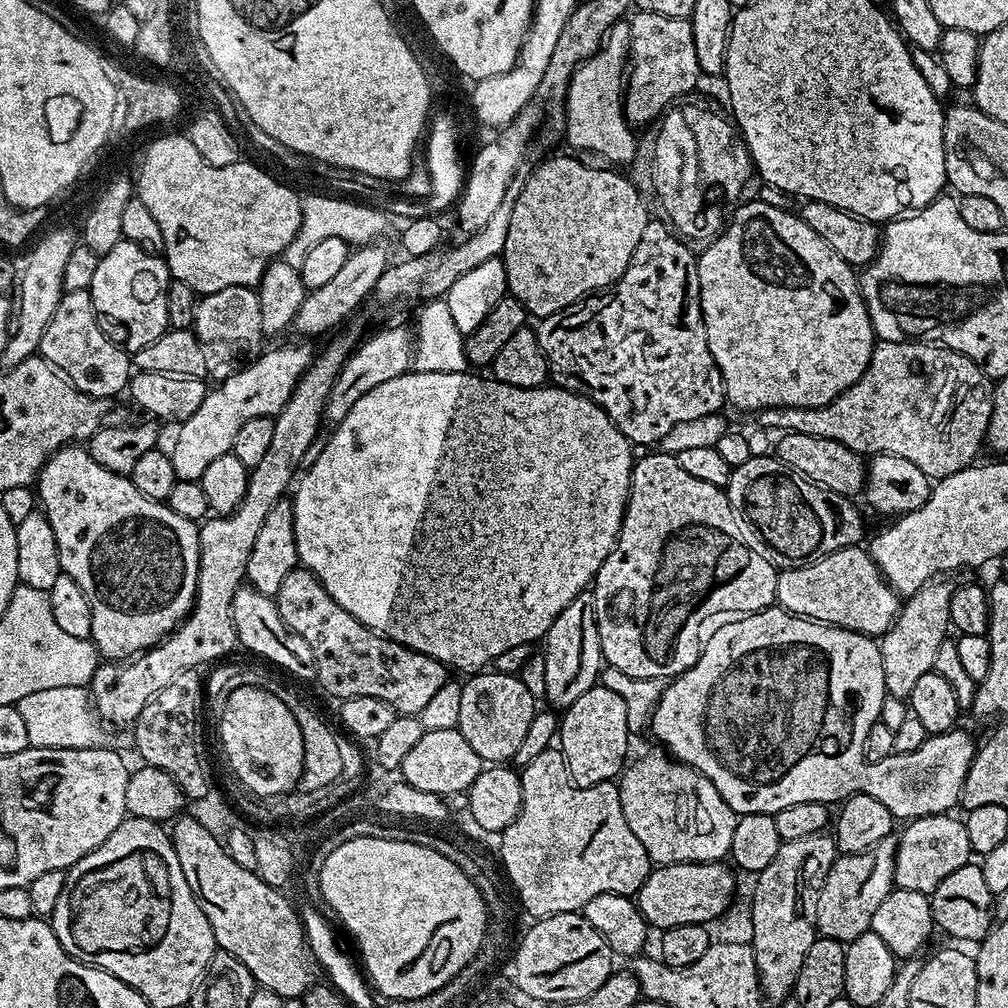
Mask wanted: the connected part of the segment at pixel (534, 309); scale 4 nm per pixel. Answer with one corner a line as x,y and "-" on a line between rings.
571,155
556,156
538,165
532,177
525,182
524,189
521,187
517,191
502,259
508,292
522,302
524,309
533,317
549,316
601,290
611,289
626,270
642,238
642,230
646,230
650,213
639,190
626,177
606,169
604,166
583,164

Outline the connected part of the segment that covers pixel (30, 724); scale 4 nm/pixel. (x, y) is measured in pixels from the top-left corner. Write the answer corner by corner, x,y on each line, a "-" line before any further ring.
64,686
38,690
17,704
29,731
29,747
38,749
98,749
119,747
119,738
109,730
95,712
88,688

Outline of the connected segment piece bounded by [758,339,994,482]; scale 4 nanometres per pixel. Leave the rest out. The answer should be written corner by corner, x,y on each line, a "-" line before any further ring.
877,339
873,343
870,362
866,366
862,378
858,378
858,382
851,384
838,398
834,398
828,404
823,404
821,408
765,408
759,413
760,423
758,424
761,429
776,427
784,433
797,432
798,434
814,434
818,438
834,438
834,442
842,442
842,446
850,446
850,450
861,454
906,458
906,462
914,462
914,466
918,466
918,470
922,470
922,474
926,474
929,480
937,482
977,463
978,457
976,455
979,454
980,448
982,452
988,439
993,387
993,381
985,376
975,362
963,356
961,352
955,352
935,342
917,342
914,340
890,342
889,340

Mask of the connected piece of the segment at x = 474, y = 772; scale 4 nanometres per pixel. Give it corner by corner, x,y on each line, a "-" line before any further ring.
429,727
418,738
417,744
412,747
410,754
402,761
398,769
402,779
417,790
424,790
429,794
436,794
443,798
451,798
455,792
467,793
469,786
478,778
482,770
482,761
478,754
474,754
474,746
466,742
459,727
432,728

